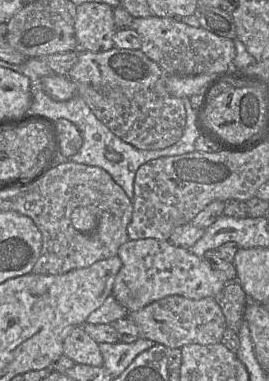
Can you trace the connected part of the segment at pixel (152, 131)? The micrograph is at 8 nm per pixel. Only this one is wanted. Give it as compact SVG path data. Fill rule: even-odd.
M113 47L105 52L79 49L78 60L67 76L76 84L77 93L94 115L117 137L140 150L161 150L174 145L183 135L186 111L183 98L168 93L165 87L167 74L140 49Z

